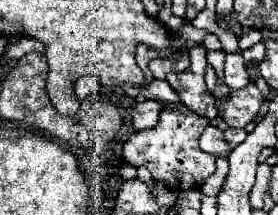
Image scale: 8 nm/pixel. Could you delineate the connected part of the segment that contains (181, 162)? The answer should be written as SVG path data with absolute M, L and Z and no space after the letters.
M165 107L159 116L159 124L151 130L135 132L123 146L123 156L135 166L145 166L155 180L165 182L171 190L199 188L205 178L215 172L215 158L199 148L199 136L209 124L207 118L191 112L189 108Z

